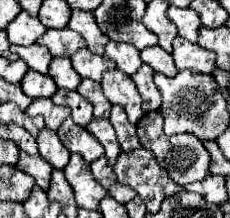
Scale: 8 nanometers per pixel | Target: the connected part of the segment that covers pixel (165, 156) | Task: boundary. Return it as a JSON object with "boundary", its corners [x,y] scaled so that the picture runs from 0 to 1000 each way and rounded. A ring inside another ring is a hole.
{"boundary":[[[639,514],[604,569],[596,569],[596,624],[613,642],[613,661],[657,688],[674,706],[674,725],[691,734],[691,752],[726,780],[735,817],[778,835],[787,853],[822,844],[822,835],[857,835],[883,826],[909,789],[909,706],[891,688],[891,670],[874,661],[865,633],[848,633],[839,615],[778,615],[778,624],[717,624],[709,606],[709,532],[700,514]]]}

